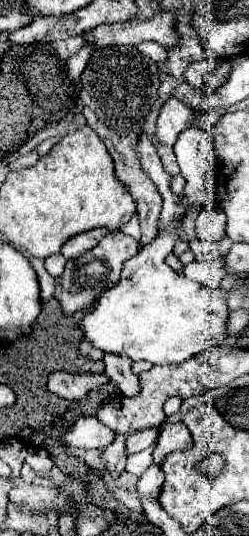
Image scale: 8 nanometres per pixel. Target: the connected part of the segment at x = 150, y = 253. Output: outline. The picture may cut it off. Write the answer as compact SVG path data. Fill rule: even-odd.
M177 218L171 220L167 228L159 230L153 242L125 262L121 282L101 294L93 310L81 320L83 334L93 346L109 354L125 354L131 360L179 364L225 342L229 318L225 290L209 290L203 284L173 272L165 264L165 258L173 252L177 230Z

